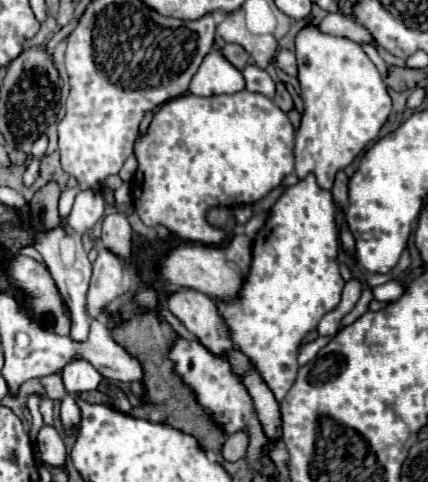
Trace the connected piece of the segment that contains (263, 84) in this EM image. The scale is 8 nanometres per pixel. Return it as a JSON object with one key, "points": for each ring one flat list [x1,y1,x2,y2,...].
{"points":[[247,65,241,73,245,77,245,89,247,91,255,91,255,93,263,93,267,97,273,97,275,83,271,81,271,77,263,69,259,69,257,65]]}

